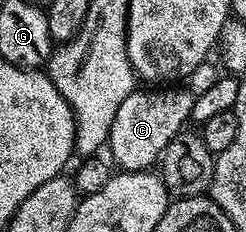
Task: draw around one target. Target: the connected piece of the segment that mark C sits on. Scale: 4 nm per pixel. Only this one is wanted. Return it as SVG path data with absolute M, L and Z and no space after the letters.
M140 87L118 107L106 146L112 152L111 160L117 161L126 173L142 173L151 170L161 160L164 148L189 124L196 98L187 87Z

